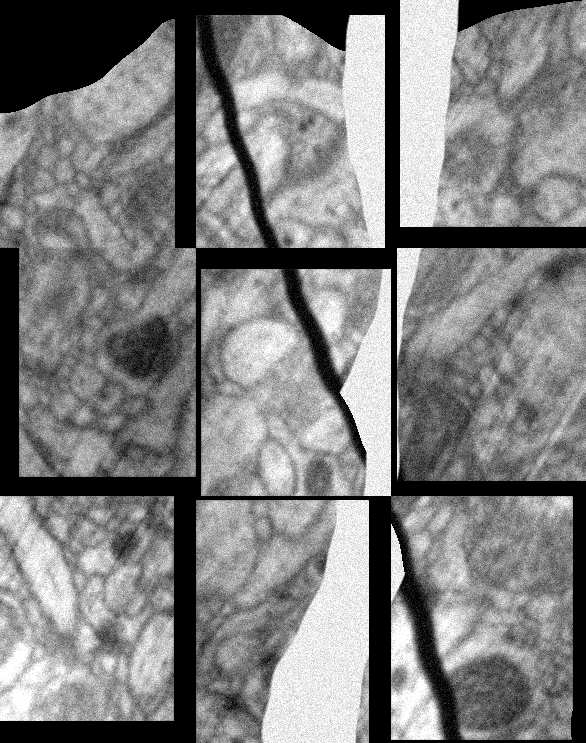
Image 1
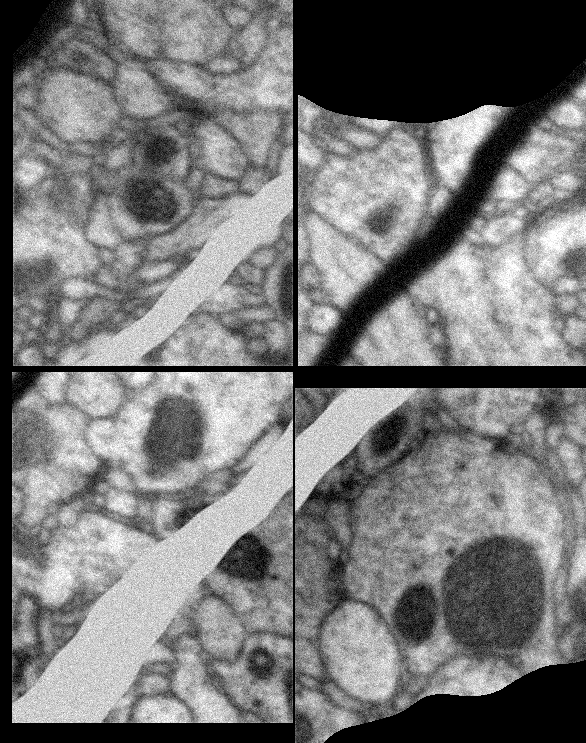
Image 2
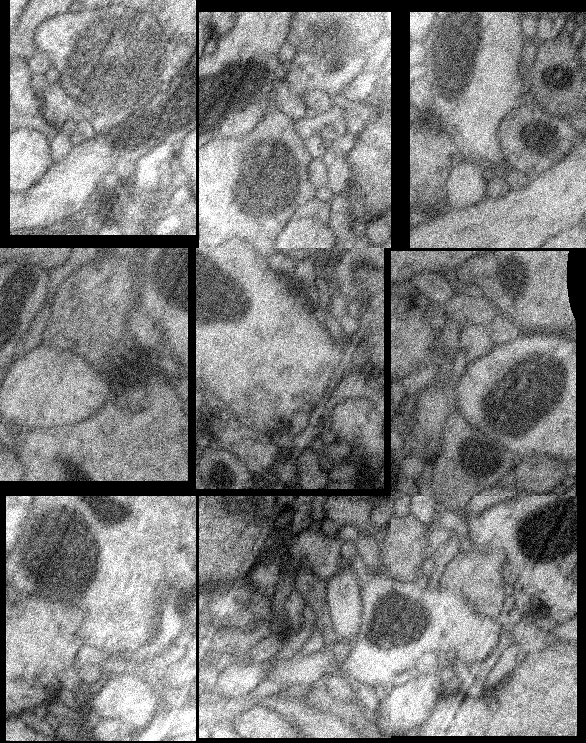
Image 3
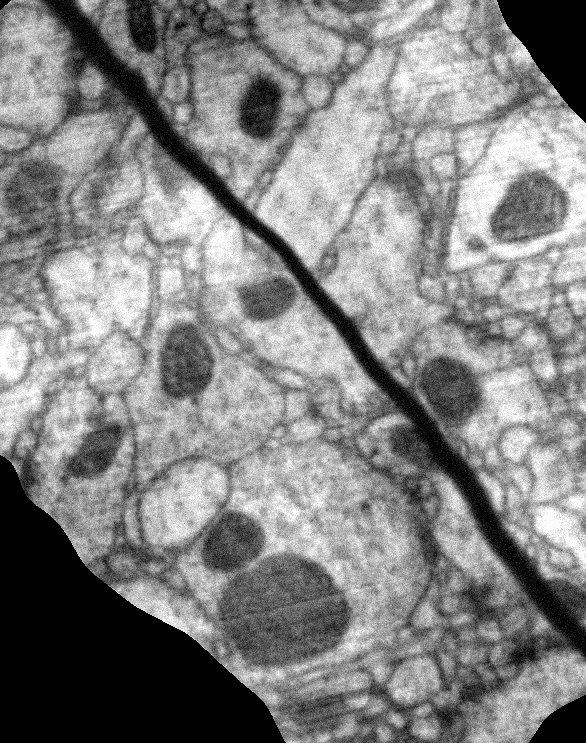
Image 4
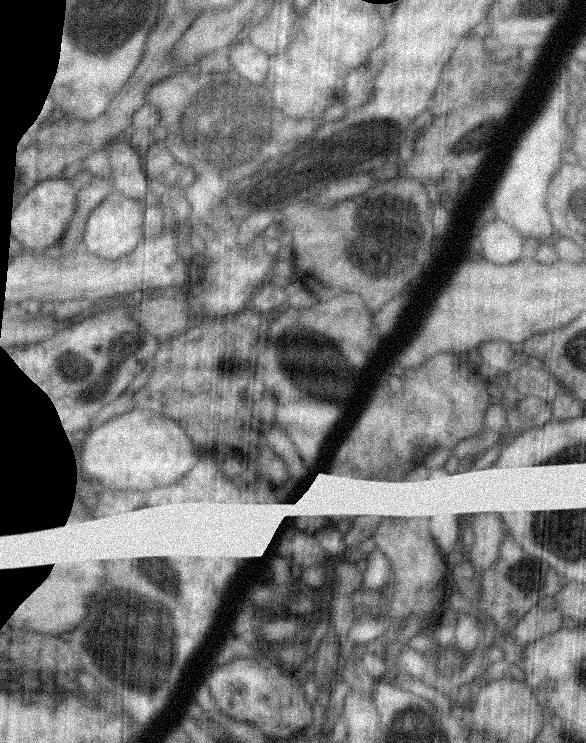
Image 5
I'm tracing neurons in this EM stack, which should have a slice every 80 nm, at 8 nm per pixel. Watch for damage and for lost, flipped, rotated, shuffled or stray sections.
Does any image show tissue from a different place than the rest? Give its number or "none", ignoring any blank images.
1

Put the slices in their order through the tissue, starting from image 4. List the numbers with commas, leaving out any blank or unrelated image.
4, 2, 5, 3

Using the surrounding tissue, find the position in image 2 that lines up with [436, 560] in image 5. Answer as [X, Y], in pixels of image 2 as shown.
[540, 225]

